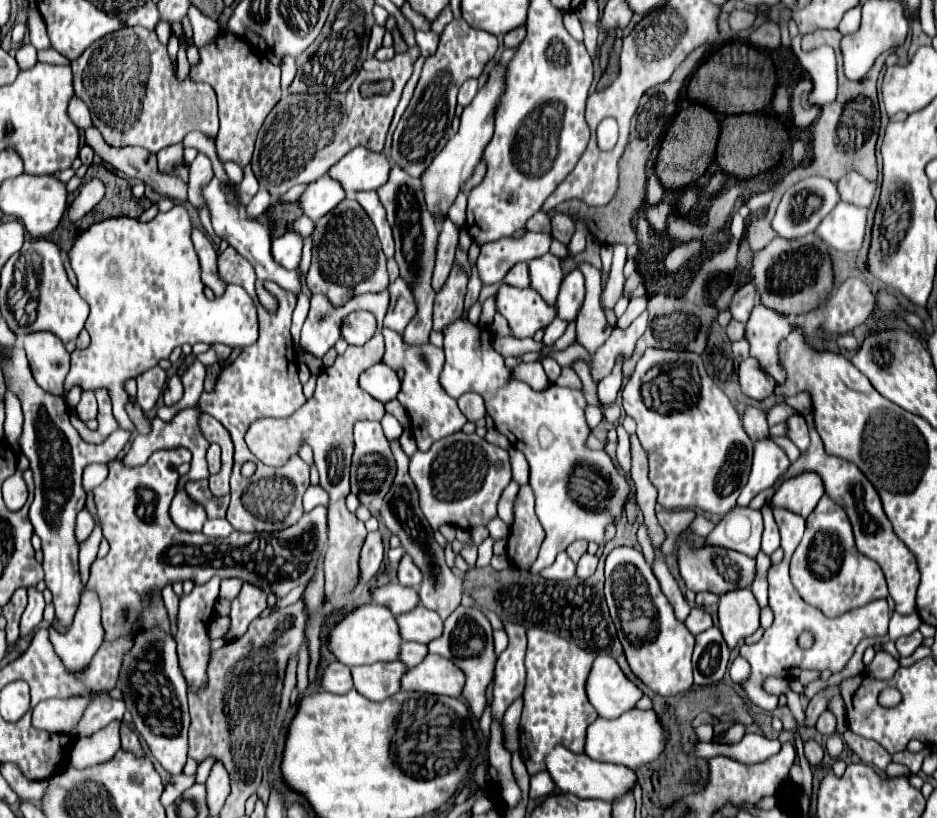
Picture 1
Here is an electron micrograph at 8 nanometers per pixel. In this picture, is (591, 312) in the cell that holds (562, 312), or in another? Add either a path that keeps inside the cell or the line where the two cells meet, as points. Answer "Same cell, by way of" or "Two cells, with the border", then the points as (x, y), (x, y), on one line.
Two cells, with the border (576, 320), (578, 318), (579, 312), (581, 311), (581, 308), (583, 307), (584, 299), (586, 296), (585, 277), (584, 274), (578, 269)

